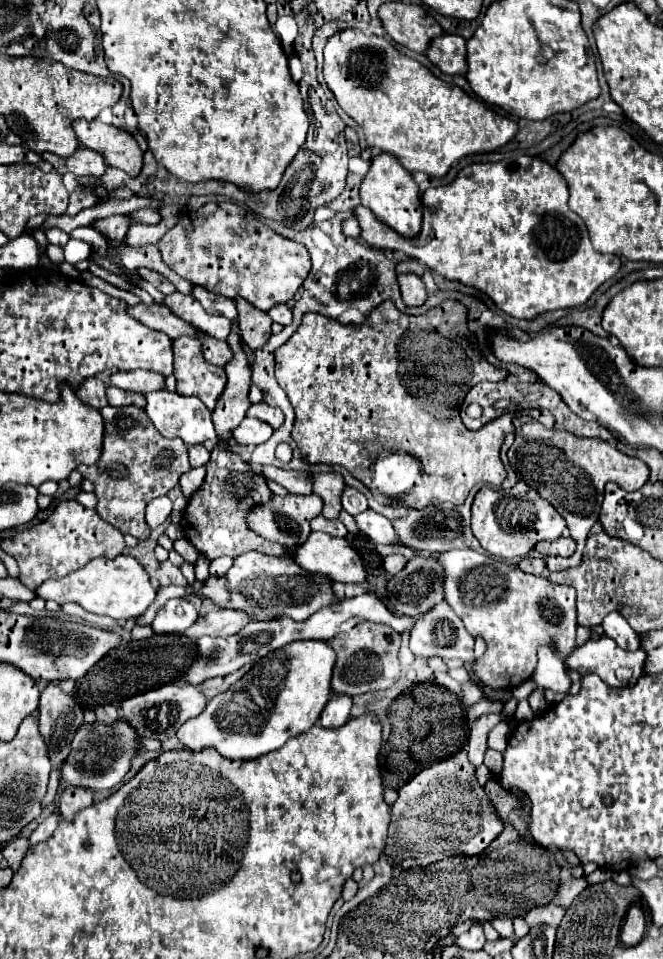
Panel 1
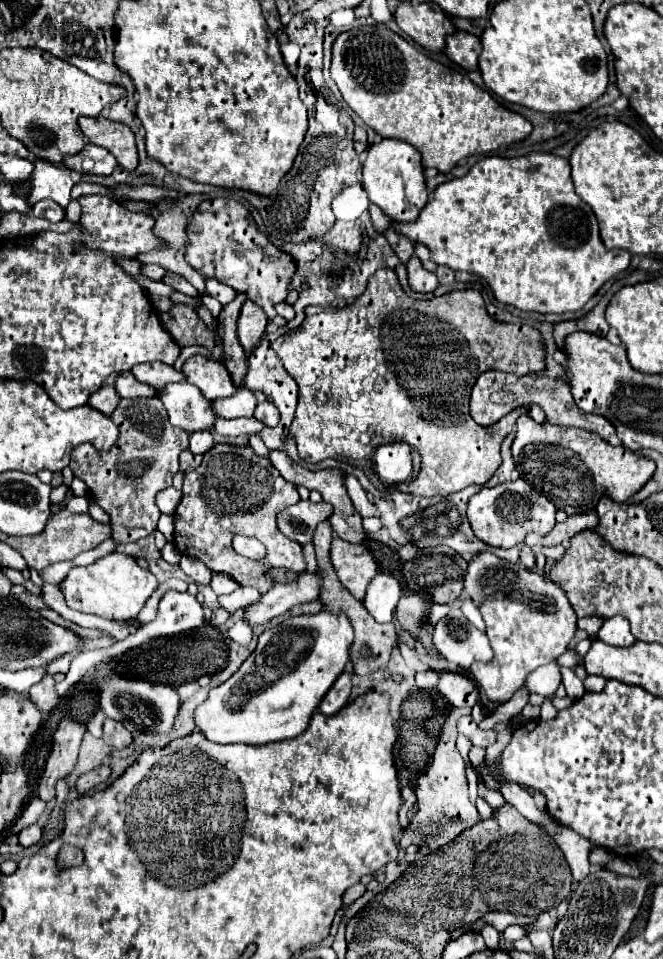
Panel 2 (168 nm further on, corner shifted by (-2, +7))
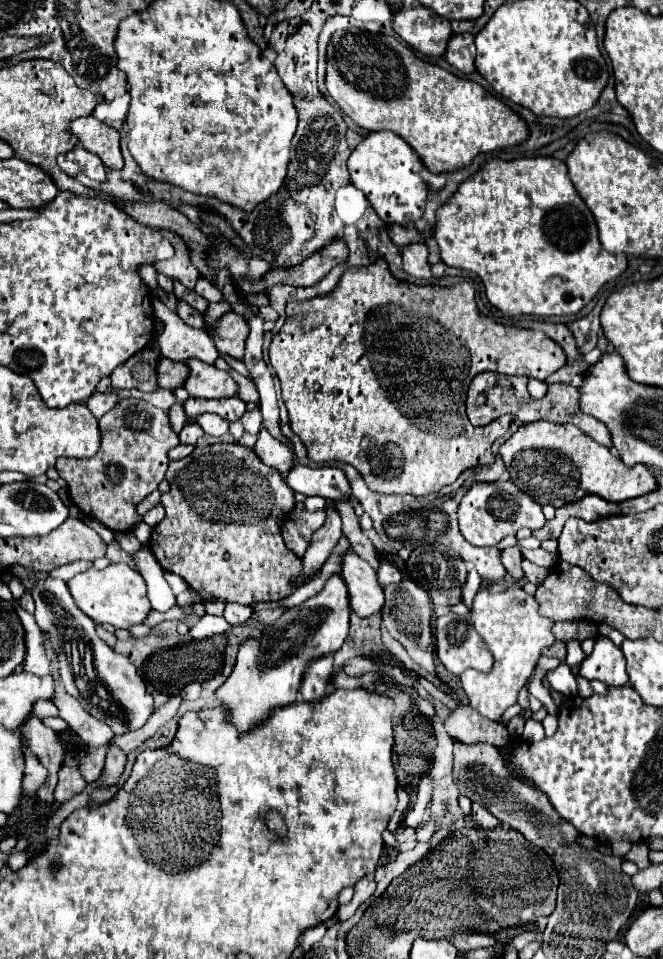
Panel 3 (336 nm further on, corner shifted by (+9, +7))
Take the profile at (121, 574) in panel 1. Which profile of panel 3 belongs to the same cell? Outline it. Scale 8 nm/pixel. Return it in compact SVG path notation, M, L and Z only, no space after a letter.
M109 564L103 570L89 568L77 576L73 576L67 582L67 588L77 604L77 608L87 614L97 624L113 624L115 628L131 628L133 624L141 624L147 612L151 610L151 604L147 600L147 584L143 576L133 570L127 564Z

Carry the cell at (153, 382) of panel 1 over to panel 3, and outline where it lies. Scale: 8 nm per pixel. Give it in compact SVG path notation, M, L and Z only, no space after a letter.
M159 356L159 360L157 360L157 384L159 384L159 388L175 390L175 388L183 386L187 374L189 374L189 368L185 366L185 362L173 362L165 356Z

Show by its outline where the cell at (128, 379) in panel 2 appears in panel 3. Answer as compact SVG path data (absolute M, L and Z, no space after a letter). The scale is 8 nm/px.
M155 342L153 348L141 350L137 356L129 358L125 364L117 366L113 370L111 378L111 390L131 390L131 388L141 388L143 392L153 392L157 390L157 356L159 356L159 346Z

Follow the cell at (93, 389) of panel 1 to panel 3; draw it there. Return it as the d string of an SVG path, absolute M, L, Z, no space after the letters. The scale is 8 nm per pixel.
M93 392L85 404L89 406L95 418L101 418L105 412L109 412L117 404L117 396L113 392Z

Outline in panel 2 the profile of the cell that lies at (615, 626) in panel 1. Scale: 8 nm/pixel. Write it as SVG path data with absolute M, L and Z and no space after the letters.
M616 616L616 618L604 620L604 626L598 632L598 640L610 646L630 646L634 642L634 636L630 634L628 620L622 616Z

